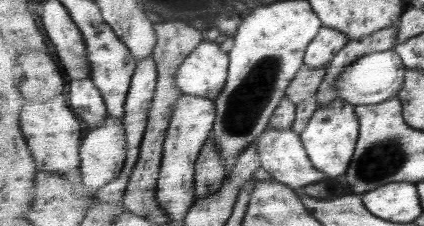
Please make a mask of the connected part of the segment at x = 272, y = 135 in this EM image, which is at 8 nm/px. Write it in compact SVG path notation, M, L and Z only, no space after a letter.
M270 127L269 131L258 140L259 150L262 150L263 169L271 173L276 181L287 184L296 190L301 190L309 184L317 184L317 182L330 179L327 173L314 166L311 157L307 153L302 136L297 134L295 129L274 129Z

